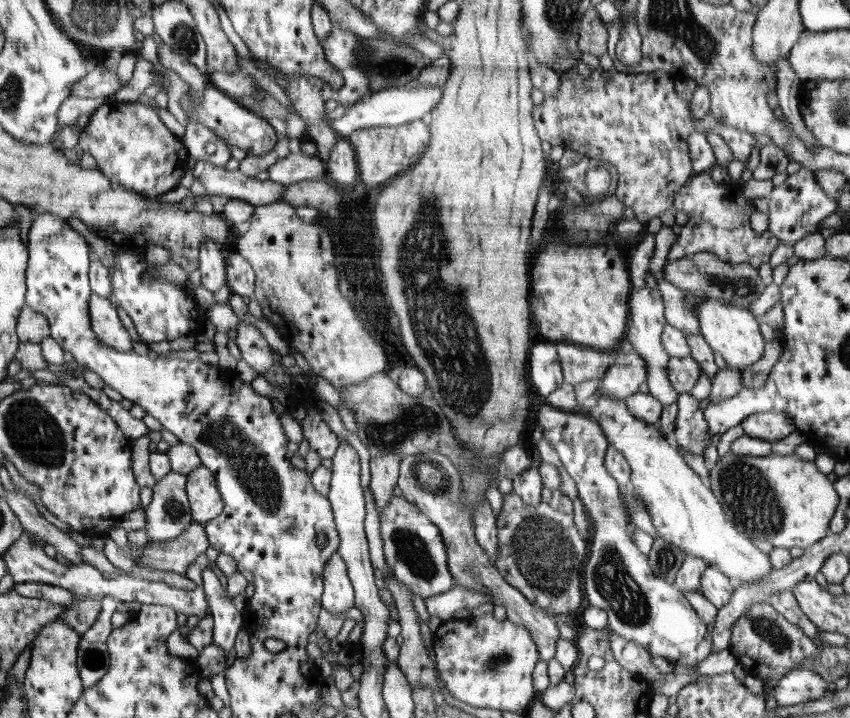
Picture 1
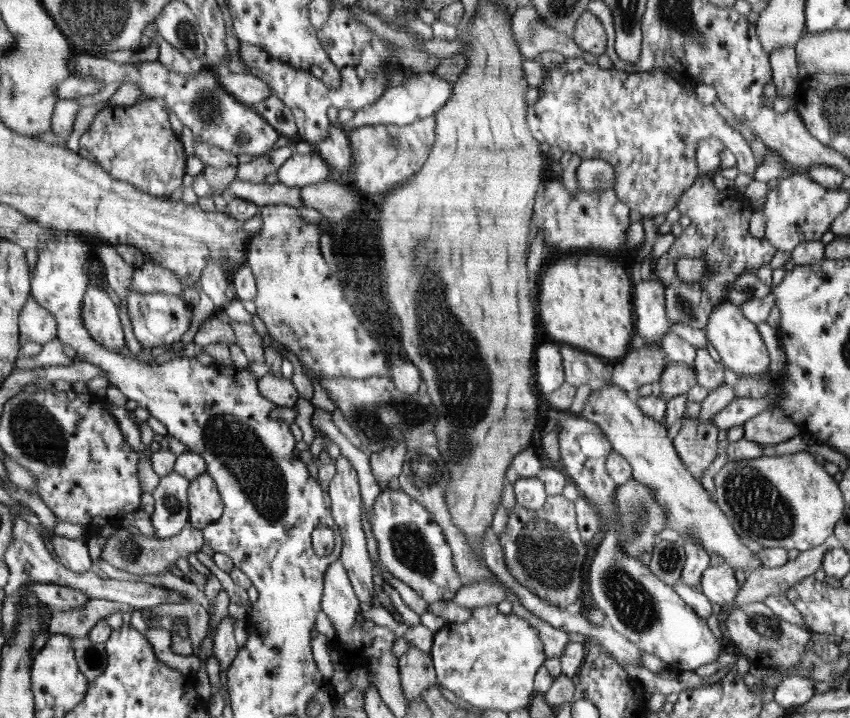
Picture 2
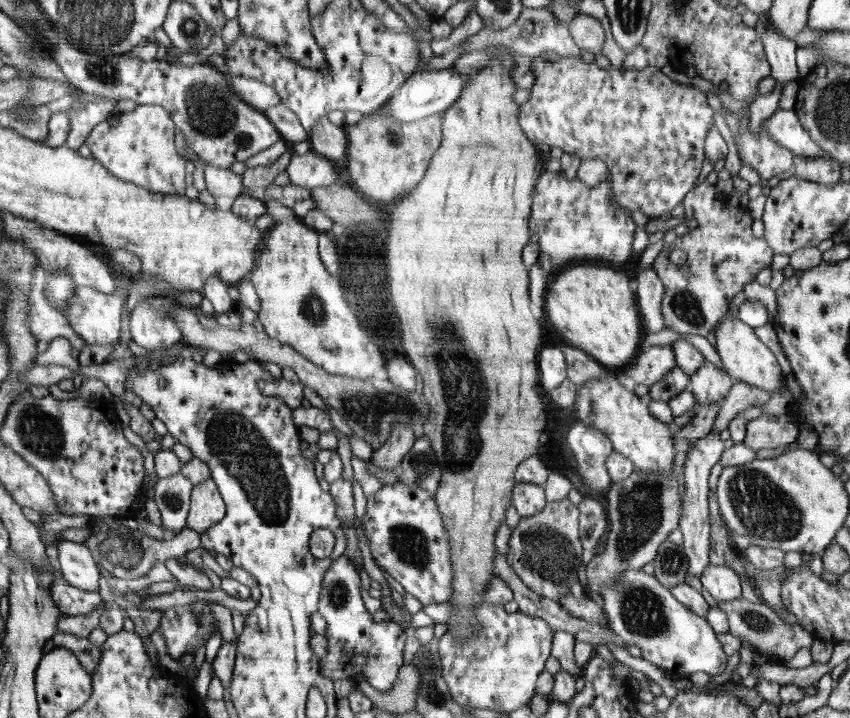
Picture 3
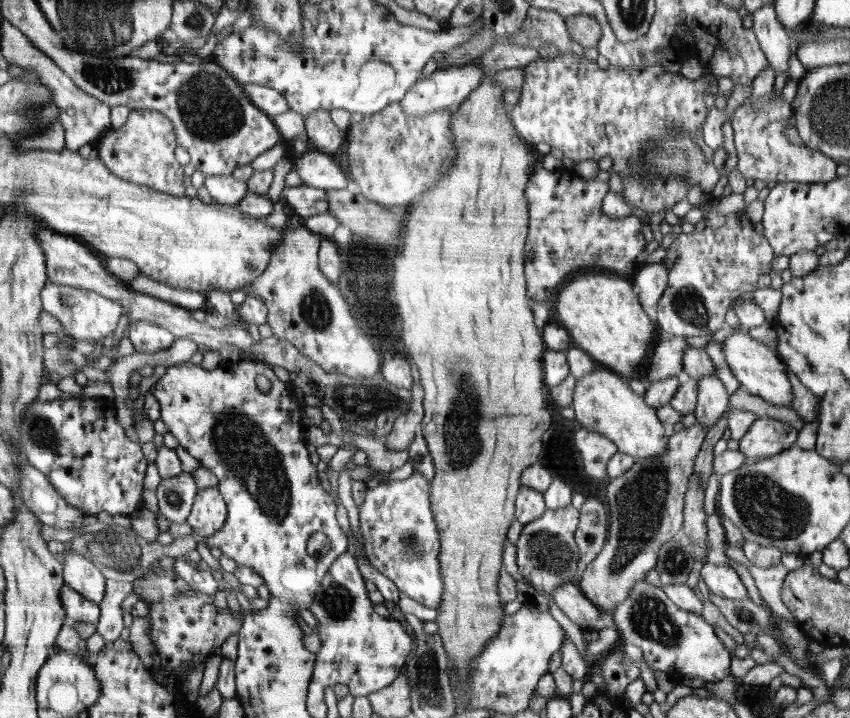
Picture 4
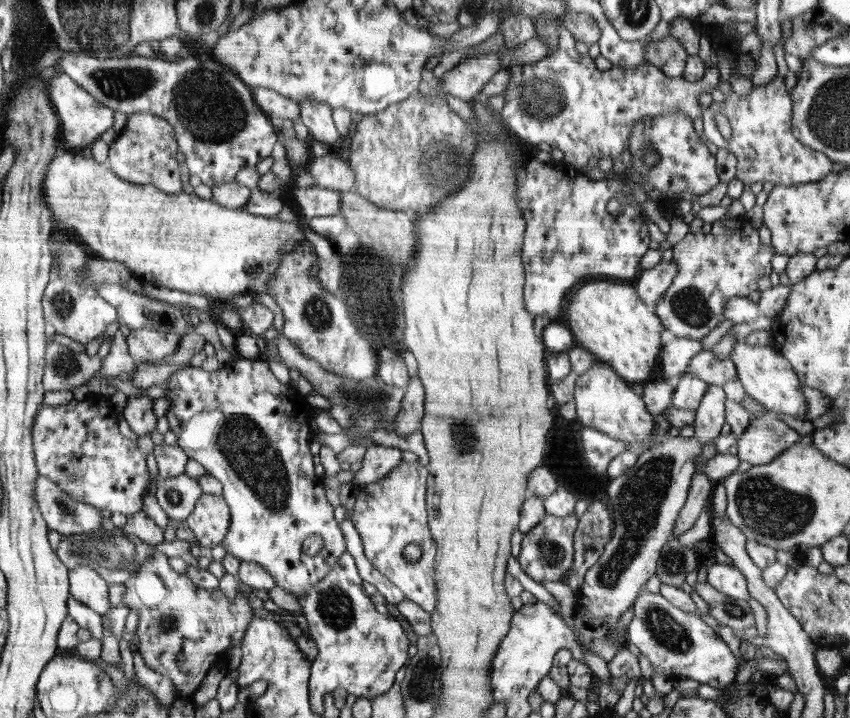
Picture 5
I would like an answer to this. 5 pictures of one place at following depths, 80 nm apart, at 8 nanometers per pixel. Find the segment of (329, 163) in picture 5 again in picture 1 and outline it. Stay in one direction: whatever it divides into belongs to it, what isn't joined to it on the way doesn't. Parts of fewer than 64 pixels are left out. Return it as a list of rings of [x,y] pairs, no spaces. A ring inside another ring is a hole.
[[[289,152],[286,157],[268,168],[270,180],[283,186],[300,182],[301,180],[323,180],[327,174],[326,165],[315,155]]]

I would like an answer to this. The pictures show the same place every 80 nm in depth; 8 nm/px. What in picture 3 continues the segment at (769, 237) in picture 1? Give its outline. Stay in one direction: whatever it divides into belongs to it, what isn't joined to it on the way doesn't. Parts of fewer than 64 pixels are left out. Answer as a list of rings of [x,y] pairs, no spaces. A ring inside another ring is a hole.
[[[700,182],[687,192],[682,199],[685,215],[698,223],[695,229],[677,236],[671,247],[658,254],[652,263],[658,278],[664,283],[661,304],[666,328],[680,334],[699,334],[706,337],[728,313],[730,302],[744,285],[766,267],[771,266],[774,250],[766,239],[752,235],[753,222],[747,207],[727,206],[722,194],[716,192],[715,185]],[[680,249],[687,256],[685,265],[670,261],[670,254]]]

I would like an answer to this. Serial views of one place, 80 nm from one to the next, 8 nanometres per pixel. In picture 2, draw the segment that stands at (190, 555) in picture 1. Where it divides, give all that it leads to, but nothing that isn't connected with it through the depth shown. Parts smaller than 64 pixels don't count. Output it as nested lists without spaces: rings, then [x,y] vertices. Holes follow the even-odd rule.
[[[187,526],[177,536],[166,539],[157,539],[140,535],[128,535],[126,528],[120,527],[117,534],[108,538],[101,553],[101,558],[112,566],[132,574],[145,576],[148,574],[162,575],[175,566],[176,560],[188,558],[192,552],[197,553],[204,546],[203,534],[200,530]]]

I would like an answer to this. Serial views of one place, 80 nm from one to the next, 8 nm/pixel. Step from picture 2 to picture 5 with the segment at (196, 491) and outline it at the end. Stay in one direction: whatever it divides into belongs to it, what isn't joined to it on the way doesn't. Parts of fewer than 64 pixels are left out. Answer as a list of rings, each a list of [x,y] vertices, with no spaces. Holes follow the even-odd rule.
[[[203,494],[185,521],[201,546],[213,548],[222,544],[231,527],[230,506],[223,496]]]

